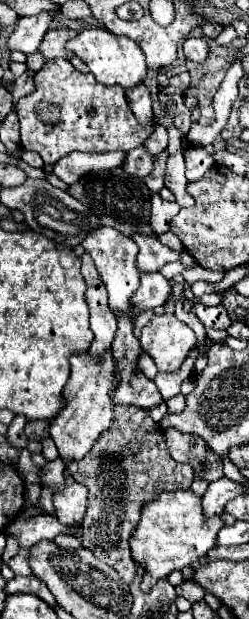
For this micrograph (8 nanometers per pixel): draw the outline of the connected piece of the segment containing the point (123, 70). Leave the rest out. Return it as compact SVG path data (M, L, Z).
M102 27L82 29L74 39L66 41L66 49L78 55L90 69L90 73L102 83L102 85L122 85L124 89L132 89L138 83L144 81L148 69L144 61L142 49L128 37L118 37Z

